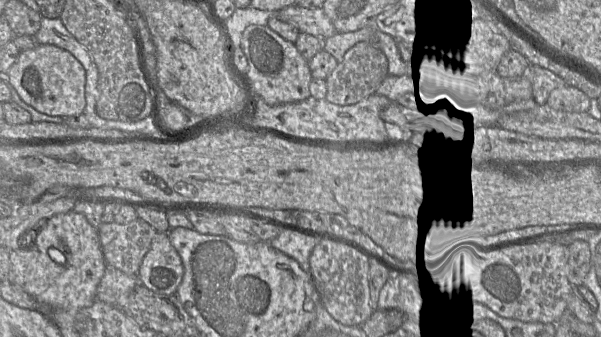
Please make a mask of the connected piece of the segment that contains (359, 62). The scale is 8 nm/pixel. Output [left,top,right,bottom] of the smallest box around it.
[326,41,389,105]

